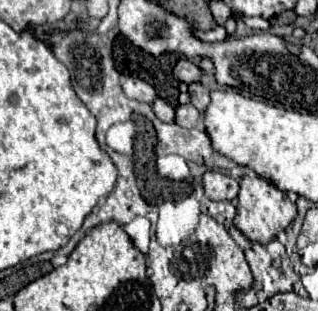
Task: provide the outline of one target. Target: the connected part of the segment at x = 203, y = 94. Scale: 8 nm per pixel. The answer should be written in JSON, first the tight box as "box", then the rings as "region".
{"box":[190,83,210,113],"region":[[[192,83],[190,85],[190,97],[192,97],[192,105],[200,113],[204,113],[206,107],[208,107],[208,103],[210,103],[210,91],[206,87],[202,87],[200,83]]]}

